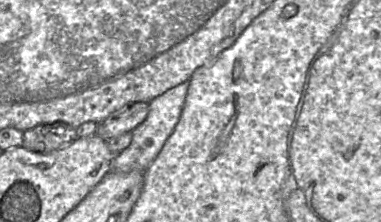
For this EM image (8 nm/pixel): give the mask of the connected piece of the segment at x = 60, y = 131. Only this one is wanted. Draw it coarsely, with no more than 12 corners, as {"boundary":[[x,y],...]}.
{"boundary":[[65,123],[23,133],[23,145],[49,153],[78,138]]}

